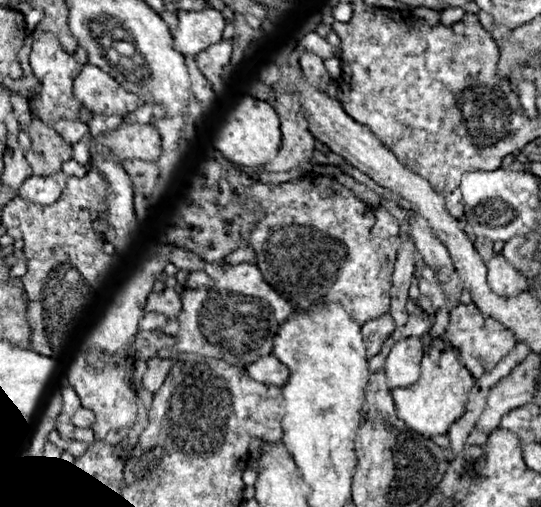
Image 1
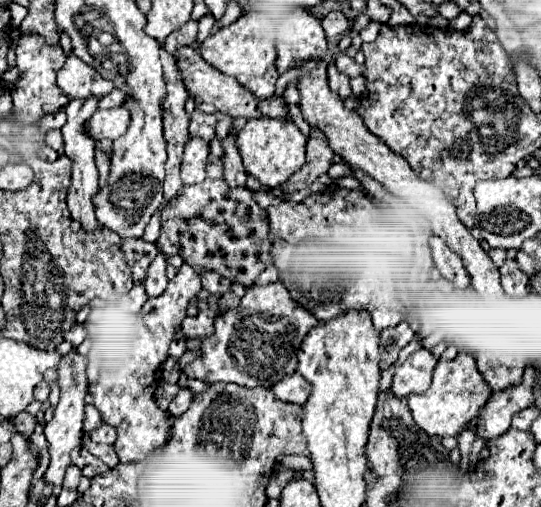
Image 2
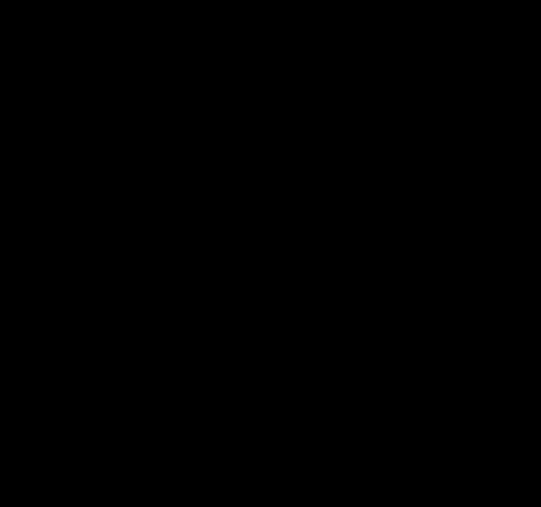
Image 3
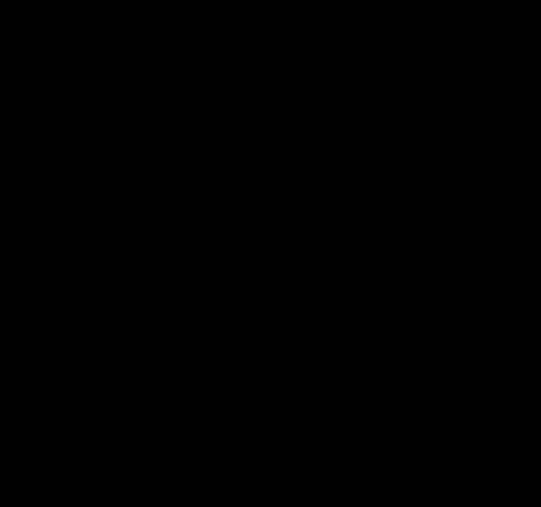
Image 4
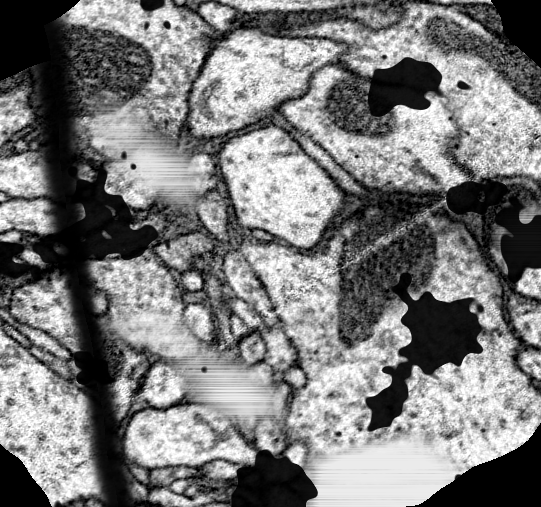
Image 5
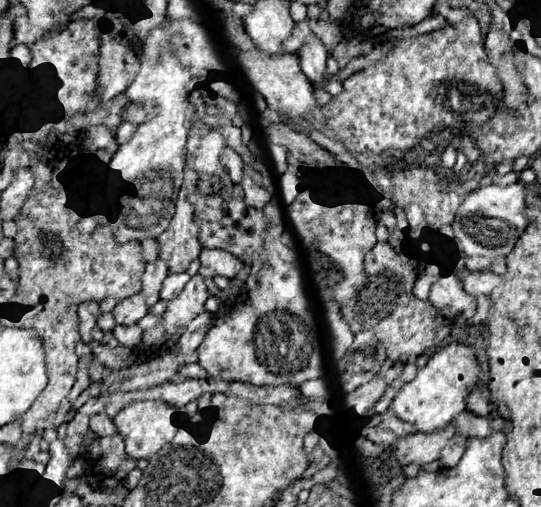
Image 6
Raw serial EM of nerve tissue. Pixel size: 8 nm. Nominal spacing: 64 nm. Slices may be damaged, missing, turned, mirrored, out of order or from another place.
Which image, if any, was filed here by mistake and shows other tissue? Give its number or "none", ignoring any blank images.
5

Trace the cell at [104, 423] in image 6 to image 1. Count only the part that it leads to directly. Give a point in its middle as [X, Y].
[85, 419]

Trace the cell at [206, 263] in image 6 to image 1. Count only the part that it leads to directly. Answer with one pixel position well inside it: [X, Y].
[187, 261]

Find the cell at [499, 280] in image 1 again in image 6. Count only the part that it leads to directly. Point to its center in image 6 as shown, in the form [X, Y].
[479, 283]

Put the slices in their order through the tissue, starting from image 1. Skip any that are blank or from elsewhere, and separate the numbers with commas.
1, 2, 6

